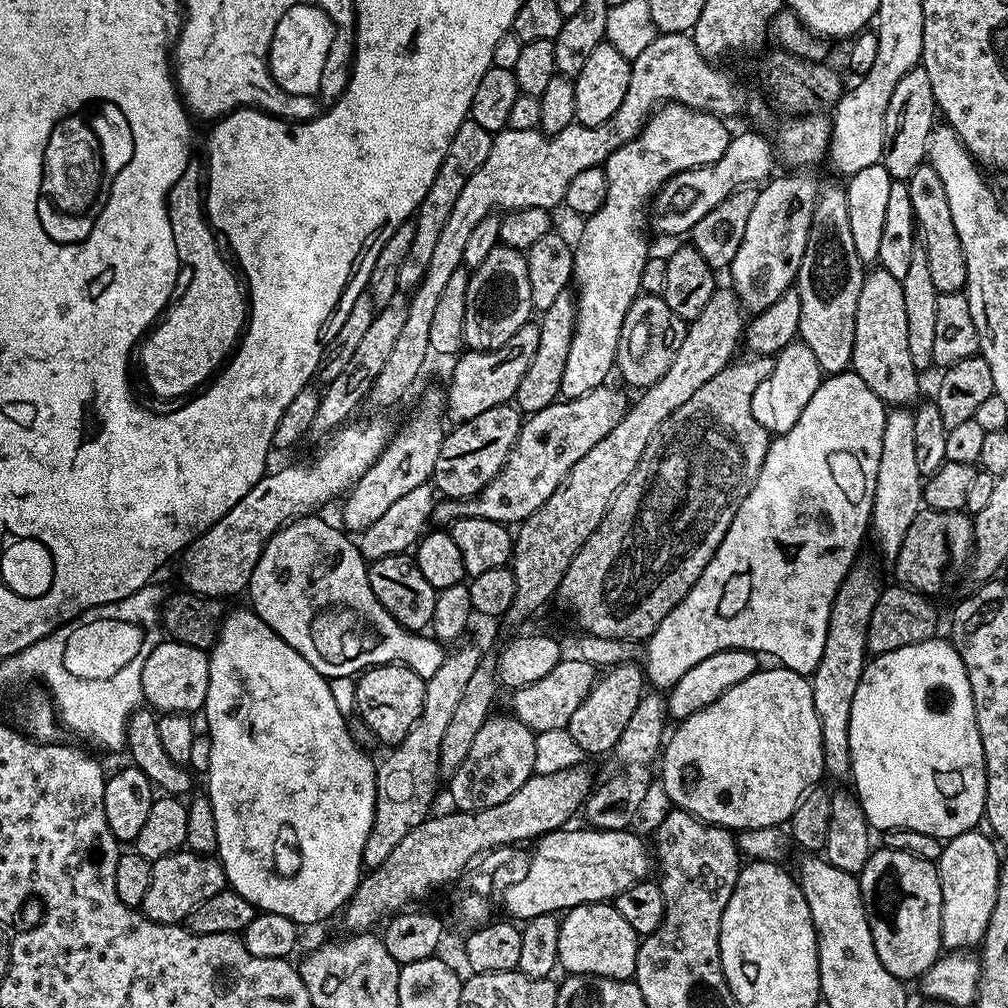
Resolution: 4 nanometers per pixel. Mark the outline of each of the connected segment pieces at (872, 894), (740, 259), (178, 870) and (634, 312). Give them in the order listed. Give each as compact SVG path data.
M877 847L872 857L866 862L858 877L861 902L865 906L869 920L870 934L873 935L874 948L882 966L903 982L915 981L924 975L924 971L934 963L942 952L940 943L940 923L942 922L942 886L937 865L930 860L923 860L914 854L902 850L890 850Z
M808 174L792 175L796 176L777 175L757 191L754 211L746 222L746 234L742 234L742 246L734 254L730 284L741 304L752 314L774 306L795 285L802 254L806 254L818 187L810 177L804 176Z
M189 850L171 852L152 861L150 890L142 905L144 915L159 924L180 924L187 921L188 915L214 894L225 891L226 877L224 865L211 855L200 855Z
M641 294L626 310L626 319L622 322L622 334L618 338L618 354L615 371L625 380L629 389L643 390L649 388L674 362L674 354L678 354L678 346L682 346L682 338L686 338L688 324L666 306L663 295Z

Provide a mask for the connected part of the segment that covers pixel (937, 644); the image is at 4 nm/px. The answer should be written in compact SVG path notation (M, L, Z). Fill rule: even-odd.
M933 638L923 640L914 646L902 646L893 652L882 652L873 655L865 663L864 673L858 682L858 690L854 693L854 706L850 706L850 754L852 755L852 771L850 780L856 783L854 795L860 801L864 817L868 819L873 829L891 830L905 828L918 830L918 834L930 834L942 842L953 840L958 834L966 834L977 827L976 824L985 819L984 803L986 802L986 766L984 765L984 751L982 738L978 734L978 722L974 714L974 698L970 694L970 678L966 678L966 666L952 645L951 639ZM932 692L945 692L948 695L948 704L935 708L928 699Z

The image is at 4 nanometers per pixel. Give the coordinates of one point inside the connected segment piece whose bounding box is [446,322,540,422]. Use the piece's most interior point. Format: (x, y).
(479, 380)

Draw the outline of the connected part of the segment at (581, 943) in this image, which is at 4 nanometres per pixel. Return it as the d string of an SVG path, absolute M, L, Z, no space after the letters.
M615 903L580 904L577 908L567 909L560 920L558 934L559 967L573 976L604 976L607 980L631 980L636 975L636 959L640 949L641 937L636 935L634 926L618 914Z

